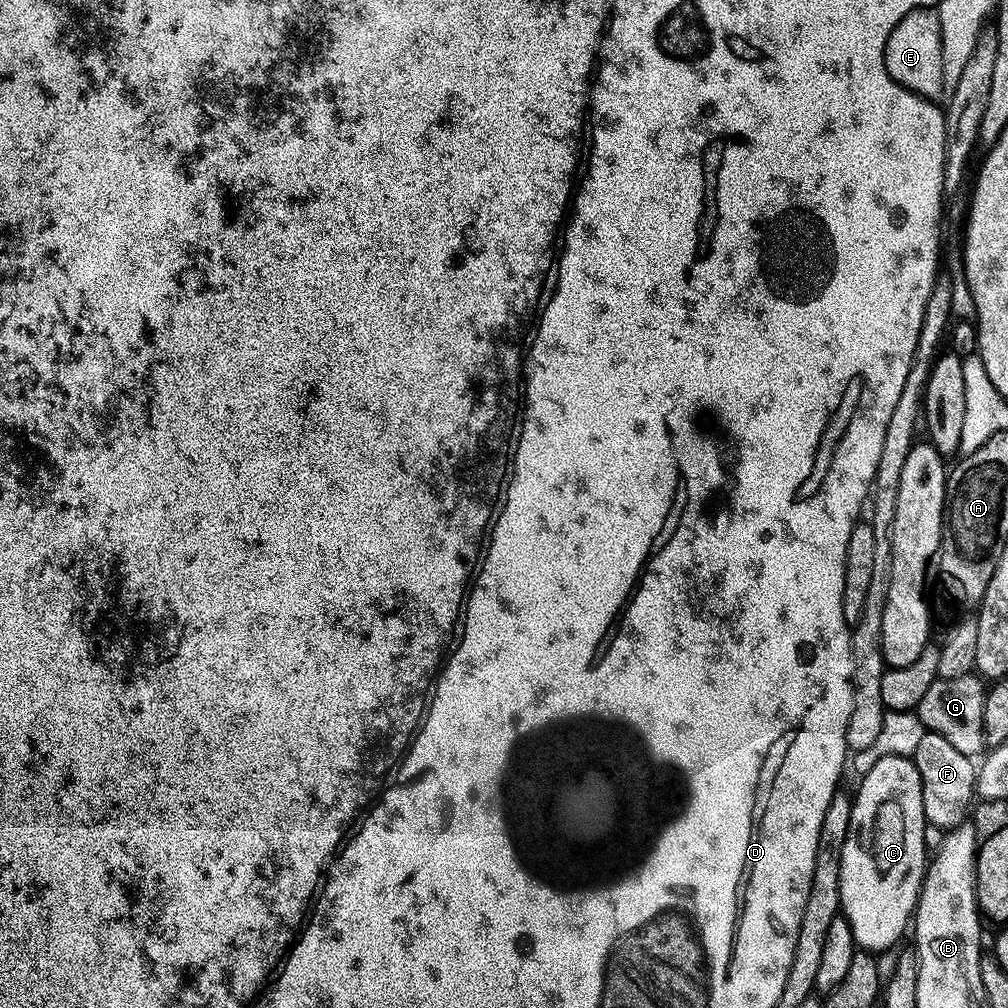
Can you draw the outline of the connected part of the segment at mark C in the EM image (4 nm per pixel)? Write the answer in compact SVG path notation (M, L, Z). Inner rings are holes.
M886 756L875 763L874 768L862 776L860 789L854 792L852 801L852 813L850 814L850 830L846 834L846 842L842 846L842 874L840 875L840 911L850 922L850 930L854 934L857 945L861 949L873 954L880 954L883 948L888 948L891 944L901 943L900 935L904 931L909 931L914 920L916 901L920 898L920 886L924 882L926 871L926 852L924 856L924 807L922 806L922 778L918 774L918 766L906 756Z

